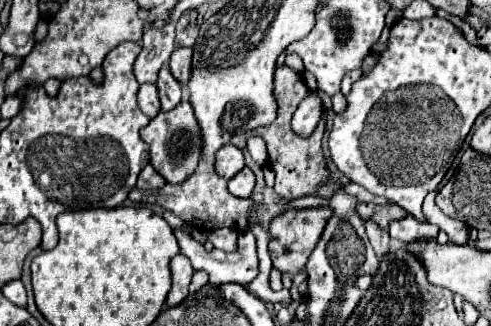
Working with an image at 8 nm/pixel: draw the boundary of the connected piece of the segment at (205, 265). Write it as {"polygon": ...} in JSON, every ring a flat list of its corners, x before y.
{"polygon":[[175,230,175,236,177,236,177,240,179,240,181,252,191,260,193,268,195,268,195,270,205,270,205,272,209,274,209,280,211,280,213,284,235,282,235,284,245,286,245,284,253,282,253,280,257,278,257,274,259,274,257,240,255,240,255,236,251,234,251,230,243,230,243,232,239,232,239,250,237,250,237,252,231,252,231,254,221,252,221,250,211,250,211,252,207,252,207,250,203,248,203,244,199,244,195,238,187,236,187,234,181,232,181,230]]}

